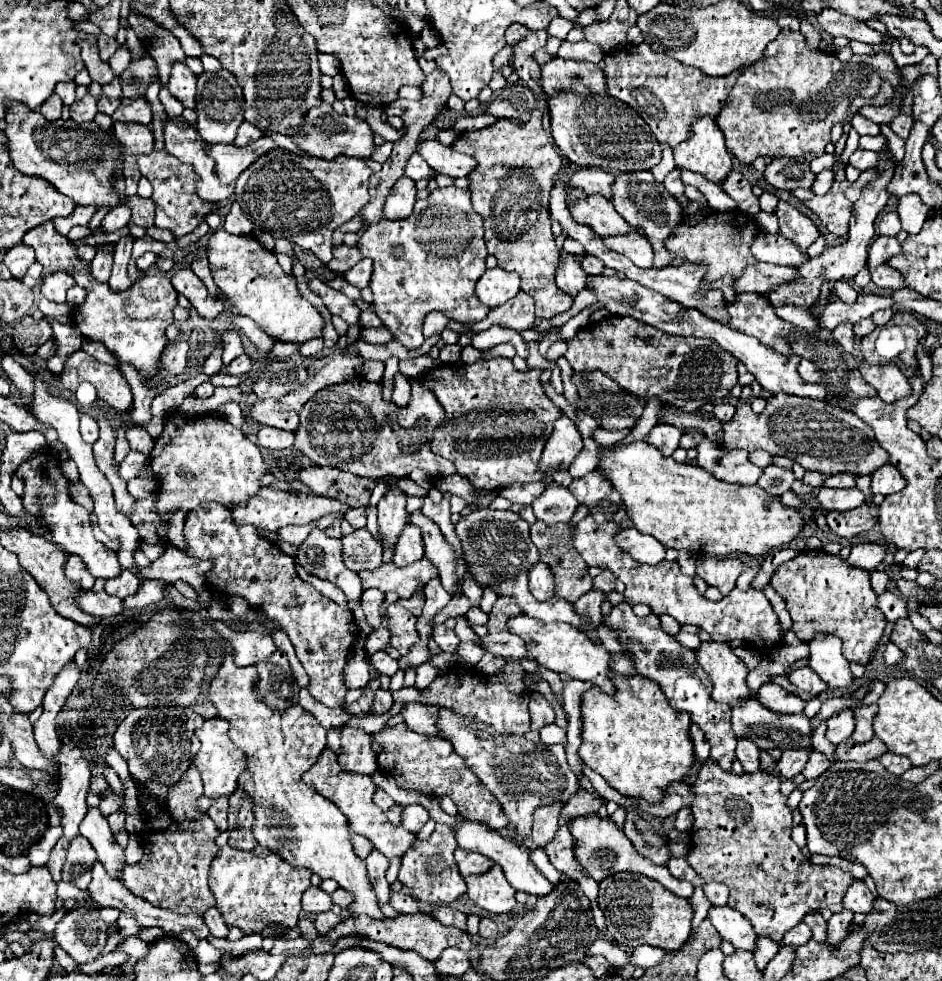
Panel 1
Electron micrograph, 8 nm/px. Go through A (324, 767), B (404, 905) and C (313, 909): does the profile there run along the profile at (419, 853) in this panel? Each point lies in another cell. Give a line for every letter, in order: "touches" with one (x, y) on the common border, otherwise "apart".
A: touches (409, 848)
B: touches (410, 894)
C: apart

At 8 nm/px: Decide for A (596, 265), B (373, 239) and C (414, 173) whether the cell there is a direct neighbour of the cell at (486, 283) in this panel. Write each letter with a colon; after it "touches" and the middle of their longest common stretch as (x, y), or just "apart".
A: apart
B: touches (475, 291)
C: apart

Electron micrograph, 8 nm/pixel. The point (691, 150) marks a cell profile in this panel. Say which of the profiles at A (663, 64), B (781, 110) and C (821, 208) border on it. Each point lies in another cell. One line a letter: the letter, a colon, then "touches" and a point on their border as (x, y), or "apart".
A: touches (690, 128)
B: touches (723, 136)
C: apart

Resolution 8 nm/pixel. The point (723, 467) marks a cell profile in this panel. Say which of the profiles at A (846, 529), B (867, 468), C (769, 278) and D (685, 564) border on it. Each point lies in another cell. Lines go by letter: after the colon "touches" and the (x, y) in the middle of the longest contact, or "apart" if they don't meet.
A: apart
B: touches (733, 448)
C: apart
D: apart

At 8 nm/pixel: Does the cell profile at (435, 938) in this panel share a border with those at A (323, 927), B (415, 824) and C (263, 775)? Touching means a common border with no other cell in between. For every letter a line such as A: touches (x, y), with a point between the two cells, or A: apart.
A: touches (335, 927)
B: apart
C: touches (366, 917)

